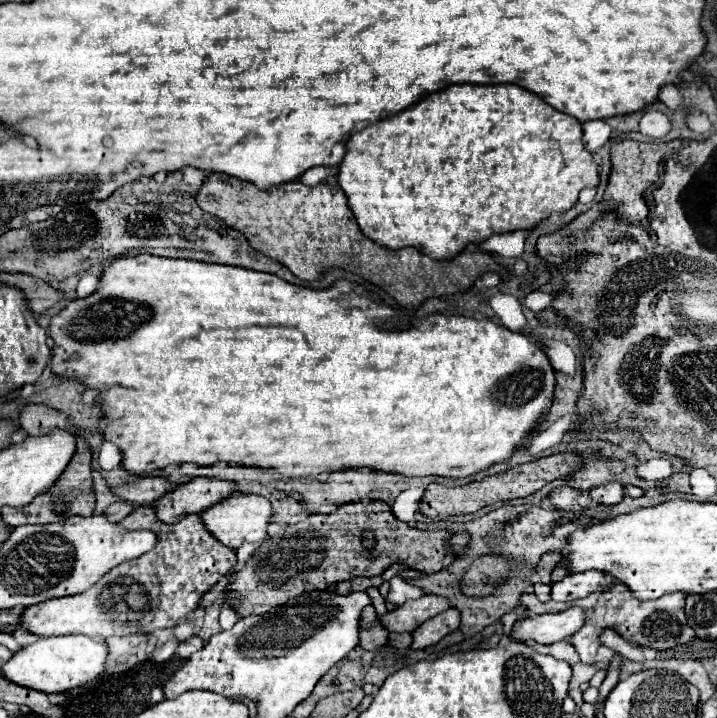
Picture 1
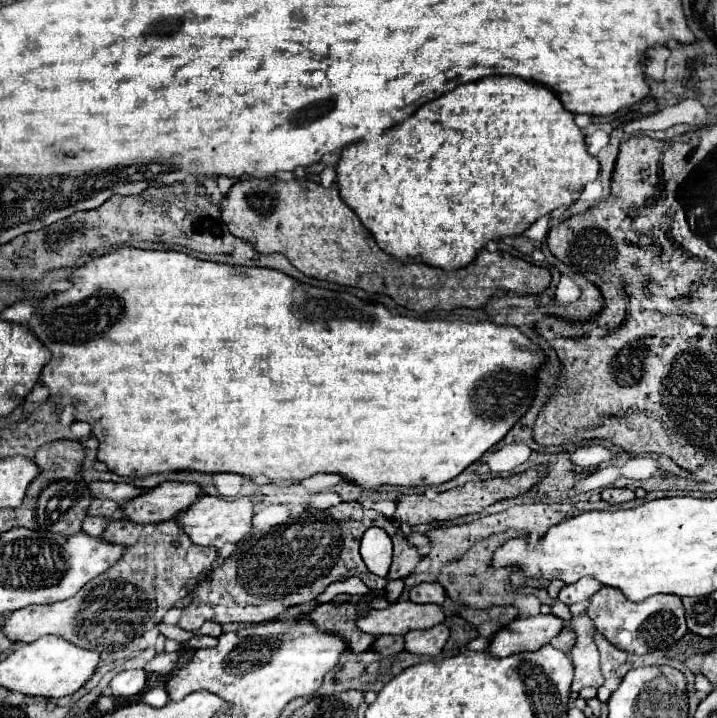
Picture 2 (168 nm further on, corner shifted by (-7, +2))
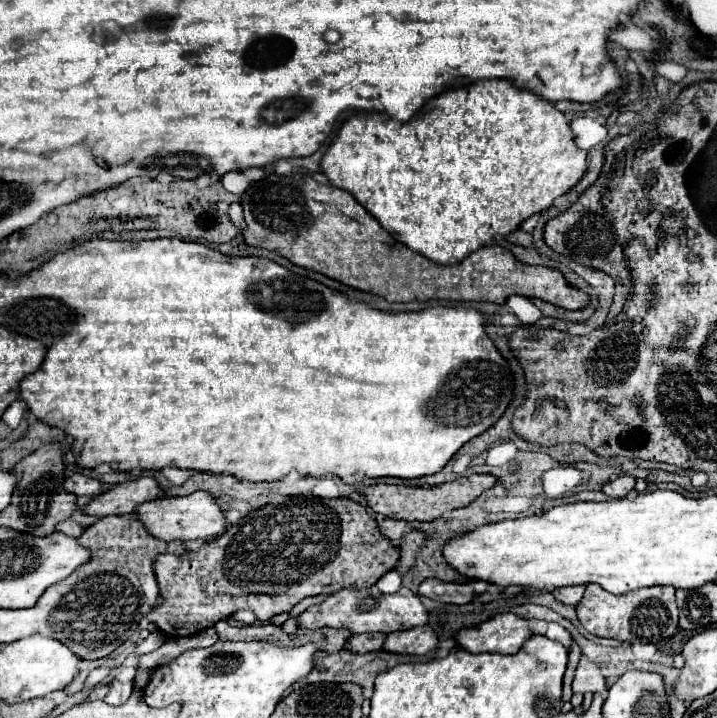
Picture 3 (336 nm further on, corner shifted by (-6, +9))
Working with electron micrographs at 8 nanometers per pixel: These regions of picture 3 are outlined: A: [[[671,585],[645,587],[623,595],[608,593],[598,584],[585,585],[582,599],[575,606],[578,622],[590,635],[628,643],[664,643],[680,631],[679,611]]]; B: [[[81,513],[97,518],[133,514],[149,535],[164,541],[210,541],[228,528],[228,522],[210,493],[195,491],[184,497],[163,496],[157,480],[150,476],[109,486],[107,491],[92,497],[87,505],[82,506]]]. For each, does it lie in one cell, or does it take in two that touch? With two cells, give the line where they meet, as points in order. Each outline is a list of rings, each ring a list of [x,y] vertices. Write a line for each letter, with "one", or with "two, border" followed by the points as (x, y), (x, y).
A: one
B: two, border (162, 496), (142, 502), (133, 513)

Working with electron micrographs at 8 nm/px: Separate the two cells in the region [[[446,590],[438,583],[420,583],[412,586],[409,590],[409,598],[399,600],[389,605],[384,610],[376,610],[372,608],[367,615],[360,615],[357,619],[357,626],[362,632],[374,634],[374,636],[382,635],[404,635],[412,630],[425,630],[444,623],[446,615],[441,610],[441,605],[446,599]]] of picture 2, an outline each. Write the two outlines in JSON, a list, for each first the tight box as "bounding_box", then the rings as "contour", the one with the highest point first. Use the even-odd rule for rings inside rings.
[{"bounding_box":[409,583,446,605],"contour":[[[420,583],[409,590],[409,601],[414,603],[433,603],[442,605],[446,599],[446,590],[438,583]]]},{"bounding_box":[357,600,446,636],"contour":[[[399,600],[384,610],[372,608],[367,615],[360,615],[357,626],[362,632],[374,636],[404,635],[444,623],[446,615],[441,609],[439,604]]]}]

